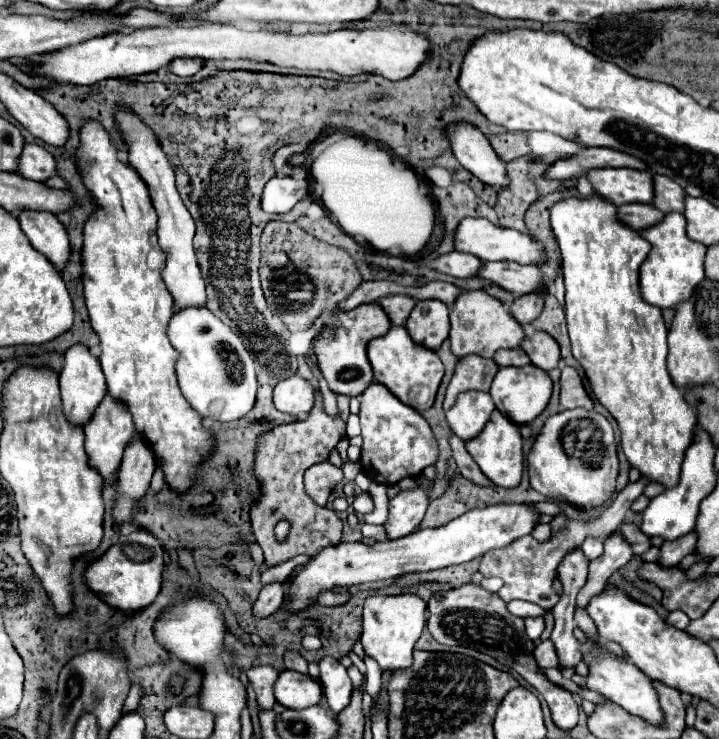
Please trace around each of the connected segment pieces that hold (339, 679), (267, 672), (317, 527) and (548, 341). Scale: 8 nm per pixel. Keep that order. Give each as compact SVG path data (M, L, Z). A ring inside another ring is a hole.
M324 656L318 662L318 666L320 666L320 684L328 700L328 706L338 714L350 702L352 680L346 674L346 668L332 656Z
M254 666L248 670L248 680L254 684L258 706L260 708L272 708L274 698L274 682L278 678L278 670L272 666Z
M314 390L314 406L308 412L306 420L296 420L284 426L270 428L268 432L258 436L256 456L254 456L254 476L260 484L260 496L252 506L250 520L256 542L264 550L264 568L278 566L298 554L316 556L324 548L332 544L340 544L342 536L342 520L334 510L318 506L304 490L302 476L304 472L322 460L328 460L330 450L340 442L346 434L346 422L338 416L330 416L324 410L324 398L320 390ZM278 520L290 520L292 530L286 542L278 542L274 538L274 524Z
M534 332L522 342L522 350L530 356L530 362L546 372L554 370L560 360L560 346L548 332Z

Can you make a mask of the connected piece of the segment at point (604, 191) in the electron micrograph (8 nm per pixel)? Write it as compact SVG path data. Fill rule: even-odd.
M602 168L600 172L590 172L588 180L594 184L596 194L616 206L630 202L650 204L654 200L654 174L650 170Z

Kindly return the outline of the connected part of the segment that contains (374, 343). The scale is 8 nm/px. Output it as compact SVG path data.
M392 326L384 336L370 340L368 358L374 368L374 380L384 384L398 400L402 400L418 412L424 412L434 404L440 380L444 376L444 364L434 350L416 344L408 336L404 326Z

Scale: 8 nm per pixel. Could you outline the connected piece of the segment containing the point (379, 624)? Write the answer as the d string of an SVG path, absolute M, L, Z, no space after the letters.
M370 594L364 600L362 614L362 644L364 652L372 656L380 668L408 668L412 664L412 648L426 624L426 602L418 594L382 596Z

